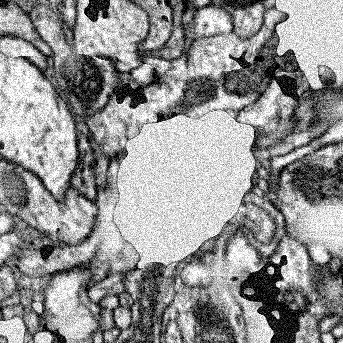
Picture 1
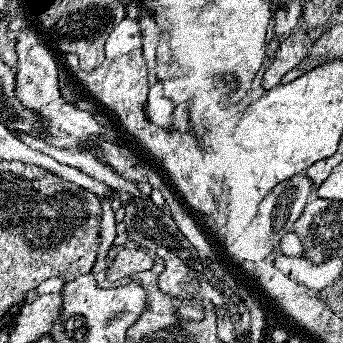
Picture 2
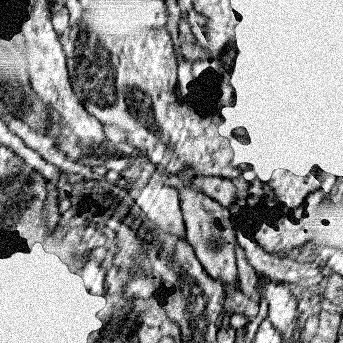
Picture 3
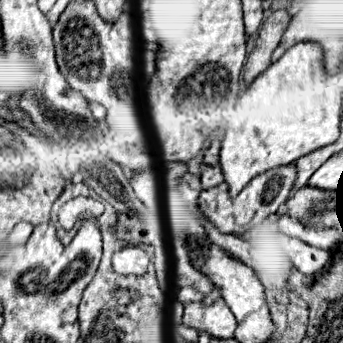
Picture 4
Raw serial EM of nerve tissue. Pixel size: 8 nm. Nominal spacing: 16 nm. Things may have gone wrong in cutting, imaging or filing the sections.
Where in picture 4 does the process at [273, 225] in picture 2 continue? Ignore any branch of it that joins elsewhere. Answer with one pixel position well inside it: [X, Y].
[263, 195]

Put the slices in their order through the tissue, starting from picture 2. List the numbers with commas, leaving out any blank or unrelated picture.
2, 3, 1, 4

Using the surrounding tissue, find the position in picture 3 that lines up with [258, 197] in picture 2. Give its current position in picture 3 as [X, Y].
[305, 189]

